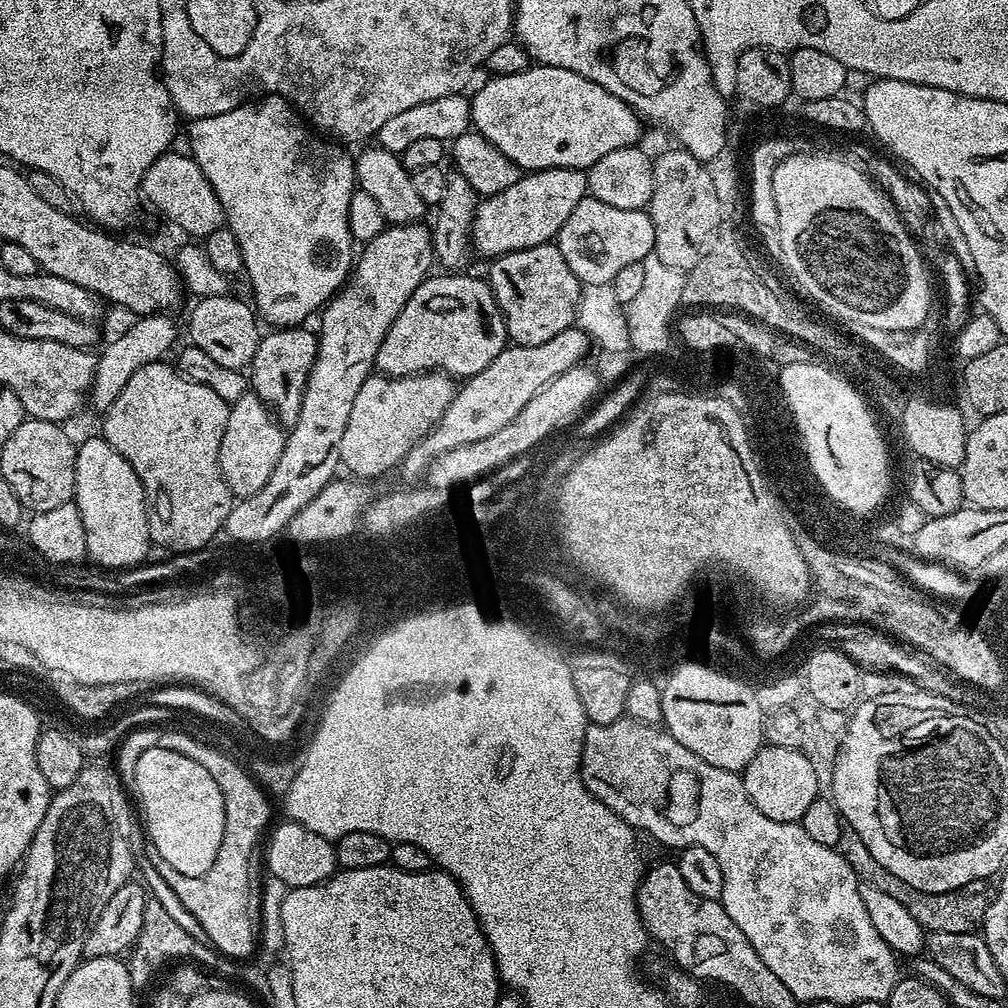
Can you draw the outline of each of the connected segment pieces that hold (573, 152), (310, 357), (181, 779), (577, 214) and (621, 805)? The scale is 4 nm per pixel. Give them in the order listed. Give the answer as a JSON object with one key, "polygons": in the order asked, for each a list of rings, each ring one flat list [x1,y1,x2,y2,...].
{"polygons":[[[541,64,530,66,526,71,518,74,492,76,476,93,471,93,470,103,472,106,472,128,484,135,491,144,498,146,498,150,502,150,502,154,506,154,506,158,510,158,510,162,514,162,522,170,533,172,541,172,544,168,579,168,587,170,591,168,594,162,598,162,598,158,606,158,606,154,610,154,610,150,631,148,641,143,640,124,642,125,642,120,638,113,626,102,622,102,622,98,614,98,614,94,610,94,610,90,602,90,602,86,598,86,598,82,590,82,590,78,582,78,582,74,574,74,574,70,562,70,561,68]],[[297,326,265,331,258,342,258,350,254,350,250,365,251,391,272,409,272,415,285,429,292,428,294,422,298,422,298,410,302,410,302,394,306,390,319,345,320,341,313,329,311,332,308,326]],[[146,750,136,763,136,770,132,774,132,784,136,788,136,796,140,799,140,808,144,811,144,824,148,827,148,837,158,854,178,874,186,874,190,878,198,878,214,866,214,858,218,858,218,846,222,846,222,834,224,833,224,803,222,802,222,790,218,790,218,782,210,778,203,766,198,766,190,758,178,754,174,750]],[[591,194,585,196,570,213,558,237,558,247,566,266,574,270,581,285,611,284,614,274,626,266,641,263,653,253,654,222,644,210,618,210,618,206,606,206]],[[622,718,618,722,609,724,588,725,582,746,580,777,586,790,590,790,590,794,594,794,594,798,598,798,598,802,610,806,610,810,614,810,614,814,621,816,628,825,639,830,643,835,645,832,646,835,653,836,660,844,702,846,706,850,710,850,710,854,714,854,714,858,718,858,718,866,722,868,720,904,726,910,726,914,730,914,730,918,734,918,734,926,738,926,738,930,742,930,742,934,746,934,746,942,750,942,750,946,754,948,758,958,762,958,762,962,766,962,766,966,770,966,770,971,782,981,782,986,786,986,786,990,790,990,790,994,794,994,794,998,798,1002,809,1000,809,1002,834,1002,837,1006,844,1006,844,1004,854,1006,858,1002,878,1002,883,1005,888,1001,894,986,902,979,902,972,896,965,898,957,890,946,886,946,886,942,882,942,882,937,874,927,874,922,870,922,870,914,866,914,866,906,862,903,861,882,856,879,850,863,846,862,836,848,814,842,814,838,810,838,810,834,806,834,806,830,802,830,802,826,798,822,794,824,774,822,774,818,766,818,766,814,762,814,762,810,758,810,758,806,754,806,754,802,750,802,741,773,722,770,718,766,710,766,710,762,702,762,702,758,698,758,698,754,686,750,686,746,682,746,682,742,678,742,678,738,674,738,663,727,644,724,641,720]]]}

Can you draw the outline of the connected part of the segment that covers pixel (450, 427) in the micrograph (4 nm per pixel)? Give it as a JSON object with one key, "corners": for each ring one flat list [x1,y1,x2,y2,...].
{"corners":[[579,326,562,330,550,342,542,342,542,346,518,346,512,344,504,348,486,370,467,377,459,385,456,397,450,402,442,414,442,418,432,427,424,439,406,454,402,463,404,476,408,480,416,480,427,473,436,456,446,454,446,450,454,450,458,446,466,446,470,442,478,442,478,438,490,438,490,434,498,434,502,426,510,426,518,414,554,378,566,374,566,370,576,367,585,359,590,337]]}

